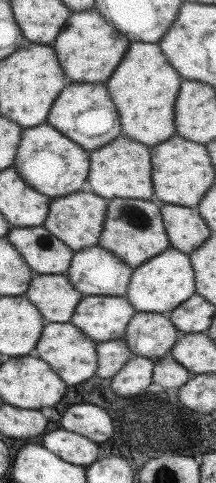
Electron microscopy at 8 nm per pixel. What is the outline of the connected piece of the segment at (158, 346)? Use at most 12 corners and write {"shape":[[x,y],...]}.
{"shape":[[134,312],[123,340],[133,356],[162,357],[178,331],[166,314]]}

